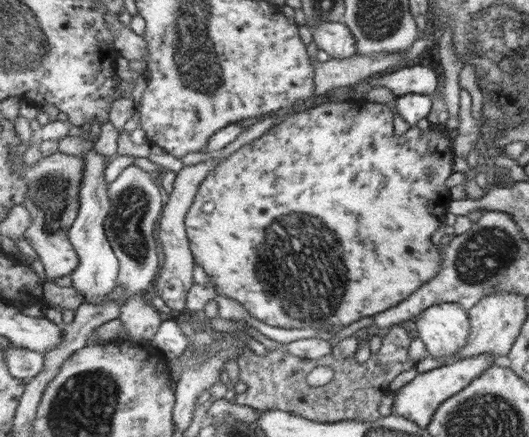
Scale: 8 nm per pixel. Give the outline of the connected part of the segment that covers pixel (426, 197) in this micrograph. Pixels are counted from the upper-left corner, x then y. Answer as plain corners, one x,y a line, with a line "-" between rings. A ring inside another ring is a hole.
354,100
322,103
312,109
300,109
289,115
281,123
273,125
267,133
261,134
255,141
243,145
224,162
217,163
217,167
201,181
184,219
189,246
191,247
193,243
192,255
195,257
196,264
206,273
212,291
236,301
251,317
265,325
283,327
283,329
329,331
353,323
361,317
374,316
395,307
418,287
433,279
439,271
439,259
437,259
439,251
431,243
431,235
437,231
439,221
443,219
449,203
449,191
445,187
445,179
451,175
451,159
453,159
449,149
449,139
439,128
420,131
416,126
410,127
398,137
393,136
392,120
393,114
387,105
-
346,269
347,277
351,279
347,281
349,295
341,295
341,291
345,289

